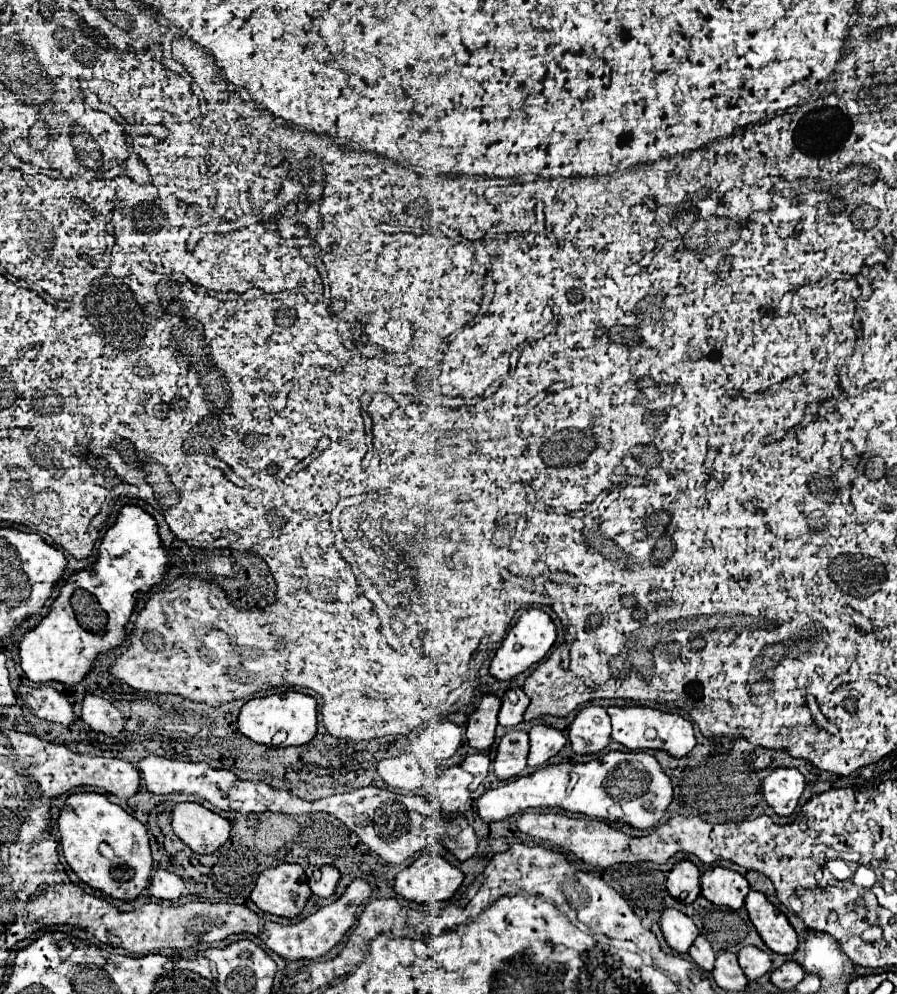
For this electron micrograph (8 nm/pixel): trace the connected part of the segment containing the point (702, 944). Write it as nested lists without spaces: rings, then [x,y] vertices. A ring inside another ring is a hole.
[[[699,936],[699,938],[693,942],[693,946],[691,946],[691,950],[689,950],[689,956],[691,956],[703,970],[707,970],[707,972],[713,970],[715,952],[711,950],[711,944],[709,944],[703,936]]]

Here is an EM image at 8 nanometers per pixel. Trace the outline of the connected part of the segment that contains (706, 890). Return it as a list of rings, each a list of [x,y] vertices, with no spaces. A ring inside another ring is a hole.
[[[717,866],[701,876],[701,894],[713,904],[739,910],[745,904],[747,892],[749,882],[739,872]]]

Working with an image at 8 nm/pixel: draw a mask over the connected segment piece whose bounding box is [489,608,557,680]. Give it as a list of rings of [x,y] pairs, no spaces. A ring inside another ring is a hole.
[[[527,610],[523,612],[523,616],[519,618],[519,622],[509,630],[507,638],[503,640],[503,646],[497,650],[493,662],[491,662],[491,676],[495,676],[497,680],[511,680],[515,678],[517,674],[525,672],[529,666],[541,662],[547,652],[551,650],[551,646],[555,644],[557,640],[557,628],[553,624],[553,620],[543,612],[543,610]]]

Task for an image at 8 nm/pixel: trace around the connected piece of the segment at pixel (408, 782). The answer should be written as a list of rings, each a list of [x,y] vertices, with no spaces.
[[[401,754],[379,762],[377,772],[387,786],[403,792],[413,792],[423,782],[423,772],[411,754]]]

